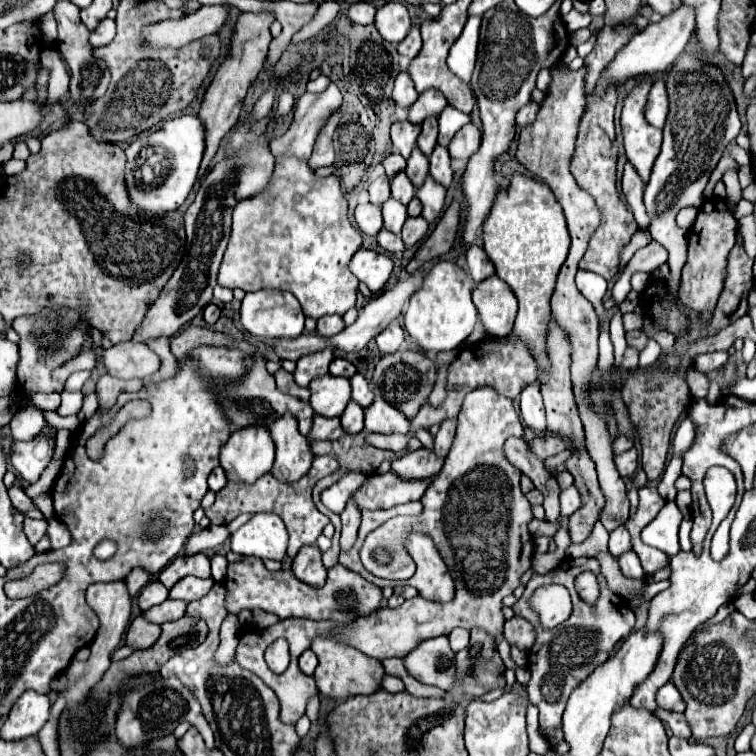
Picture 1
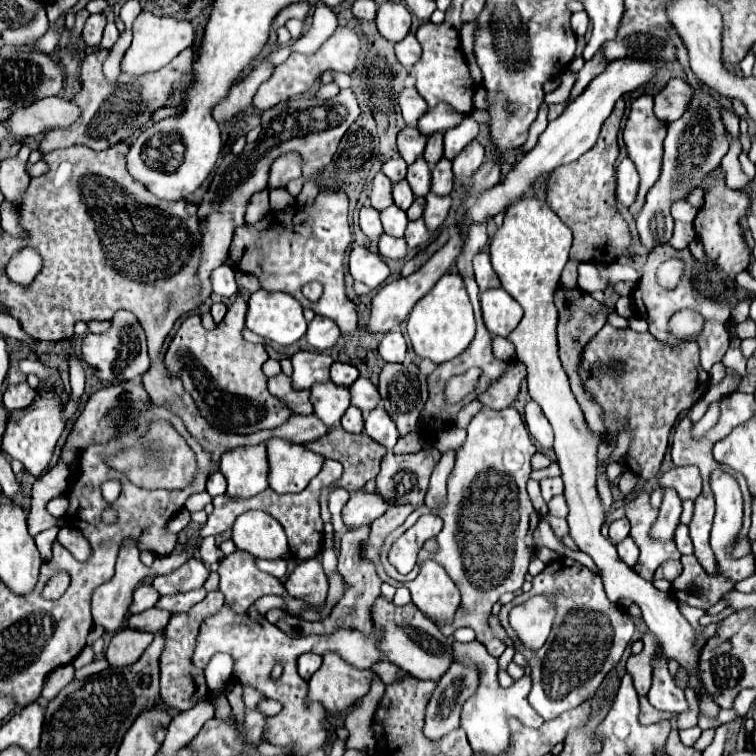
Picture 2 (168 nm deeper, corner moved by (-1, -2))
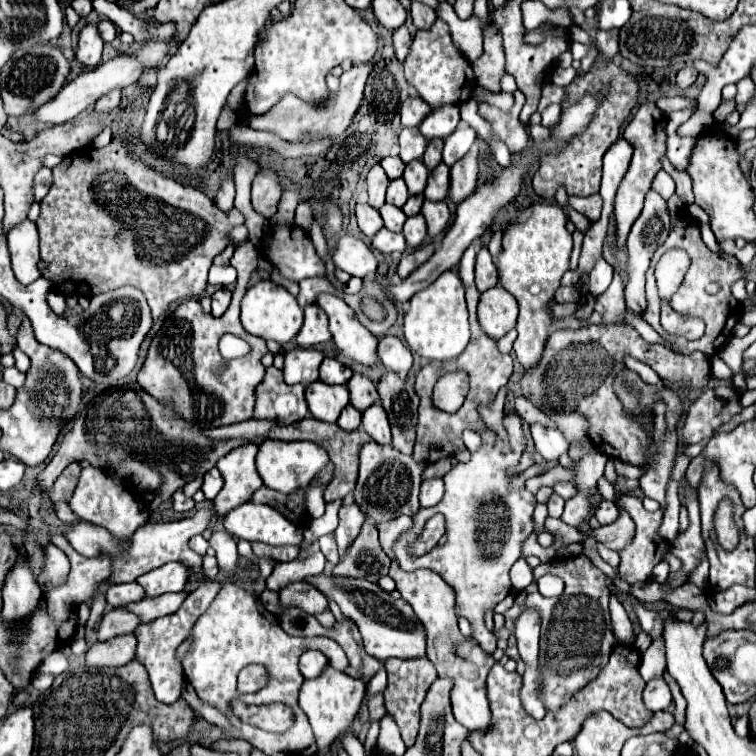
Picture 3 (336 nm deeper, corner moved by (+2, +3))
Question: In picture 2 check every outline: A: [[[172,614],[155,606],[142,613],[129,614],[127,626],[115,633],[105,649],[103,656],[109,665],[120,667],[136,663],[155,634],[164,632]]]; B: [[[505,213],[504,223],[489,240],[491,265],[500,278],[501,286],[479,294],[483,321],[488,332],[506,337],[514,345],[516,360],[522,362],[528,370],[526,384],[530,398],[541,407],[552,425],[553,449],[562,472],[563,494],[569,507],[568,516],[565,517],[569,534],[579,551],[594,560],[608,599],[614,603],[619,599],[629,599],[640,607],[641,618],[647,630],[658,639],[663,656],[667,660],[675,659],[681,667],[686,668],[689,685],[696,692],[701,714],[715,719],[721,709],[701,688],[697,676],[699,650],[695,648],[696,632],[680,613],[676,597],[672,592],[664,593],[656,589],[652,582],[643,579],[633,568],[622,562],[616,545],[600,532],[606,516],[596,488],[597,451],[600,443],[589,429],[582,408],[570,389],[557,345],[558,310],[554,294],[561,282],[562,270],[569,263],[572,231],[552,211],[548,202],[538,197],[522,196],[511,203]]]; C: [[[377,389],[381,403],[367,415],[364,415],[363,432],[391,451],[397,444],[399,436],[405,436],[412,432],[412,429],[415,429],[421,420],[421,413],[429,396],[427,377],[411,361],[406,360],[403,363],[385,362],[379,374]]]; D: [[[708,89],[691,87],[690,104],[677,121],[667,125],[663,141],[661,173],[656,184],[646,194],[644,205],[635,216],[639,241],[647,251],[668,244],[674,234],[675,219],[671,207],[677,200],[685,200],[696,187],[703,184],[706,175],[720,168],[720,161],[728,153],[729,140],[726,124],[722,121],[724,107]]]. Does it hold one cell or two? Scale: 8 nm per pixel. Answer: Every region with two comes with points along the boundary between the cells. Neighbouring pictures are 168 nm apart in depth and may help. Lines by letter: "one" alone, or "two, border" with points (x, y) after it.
A: two, border (127, 626), (141, 630), (154, 634)
B: two, border (500, 286), (520, 305), (522, 310), (522, 316), (517, 325), (505, 336)
C: two, border (381, 402), (391, 419), (399, 435)
D: one

